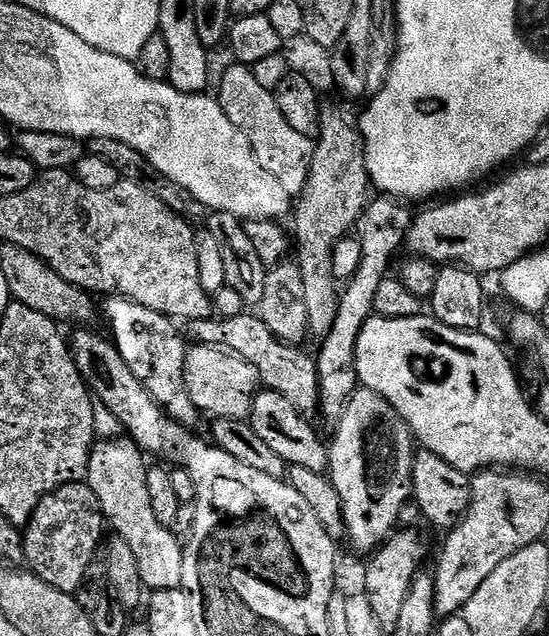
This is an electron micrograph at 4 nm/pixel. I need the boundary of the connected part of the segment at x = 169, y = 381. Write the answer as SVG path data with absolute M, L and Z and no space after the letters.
M123 297L105 298L101 302L100 313L102 317L106 316L110 324L109 336L120 351L124 363L128 363L128 371L140 379L148 395L152 395L152 399L166 410L173 421L194 427L200 420L200 414L184 383L184 359L188 341L182 338L181 331L177 329L179 326L171 318L160 315L160 311L152 311L152 307L140 307L140 303L132 303Z

